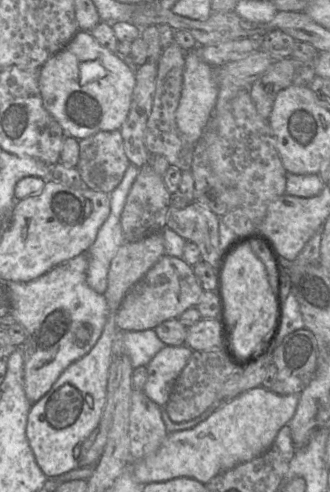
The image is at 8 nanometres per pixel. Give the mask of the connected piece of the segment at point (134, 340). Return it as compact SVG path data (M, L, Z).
M154 329L124 331L123 344L124 353L129 356L133 369L147 366L152 358L166 346L158 338Z

